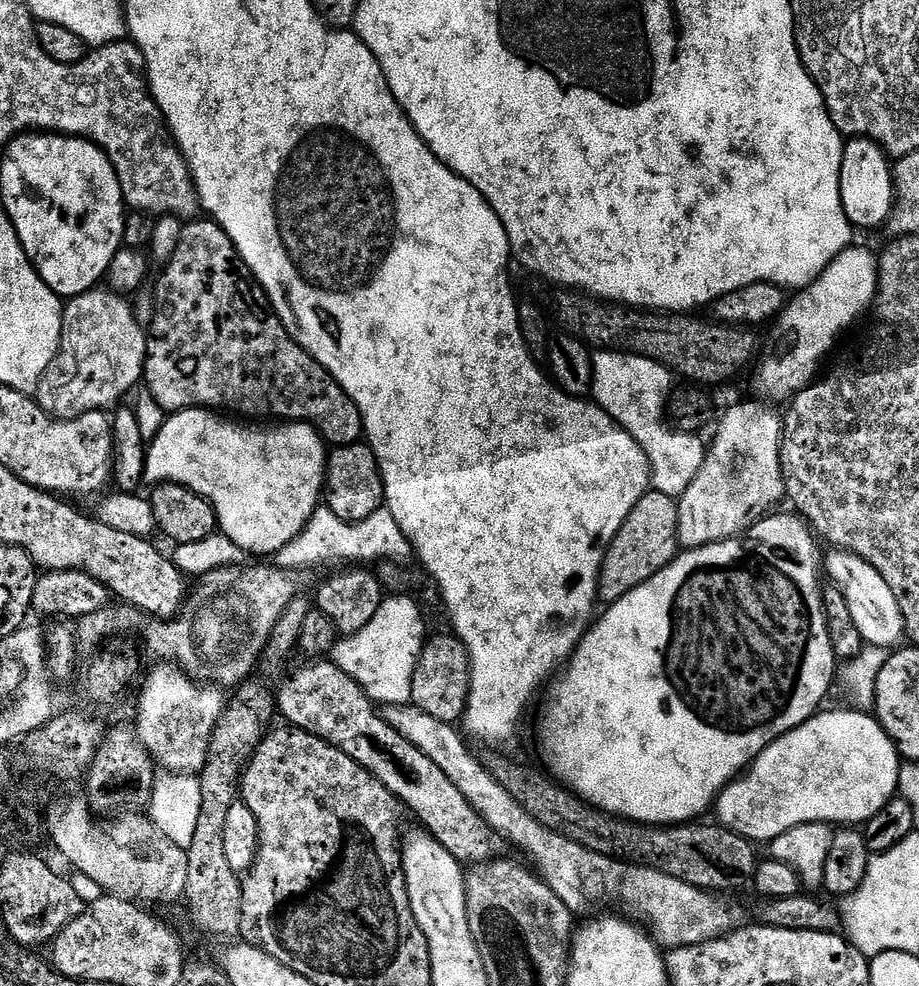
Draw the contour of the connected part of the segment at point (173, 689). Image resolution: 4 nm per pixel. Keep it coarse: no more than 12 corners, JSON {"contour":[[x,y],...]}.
{"contour":[[175,663],[140,692],[134,731],[164,772],[204,771],[225,693]]}

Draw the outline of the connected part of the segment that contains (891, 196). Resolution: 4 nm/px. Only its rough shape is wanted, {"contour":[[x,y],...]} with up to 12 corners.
{"contour":[[874,140],[844,145],[840,189],[857,229],[891,217],[894,168]]}

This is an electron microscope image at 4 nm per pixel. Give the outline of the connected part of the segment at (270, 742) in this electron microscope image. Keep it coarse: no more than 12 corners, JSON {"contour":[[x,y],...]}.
{"contour":[[273,727],[242,772],[260,848],[240,936],[407,898],[402,805]]}

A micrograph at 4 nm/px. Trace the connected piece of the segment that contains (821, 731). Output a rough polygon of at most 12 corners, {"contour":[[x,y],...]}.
{"contour":[[821,710],[721,788],[753,842],[864,826],[902,757],[875,715]]}

